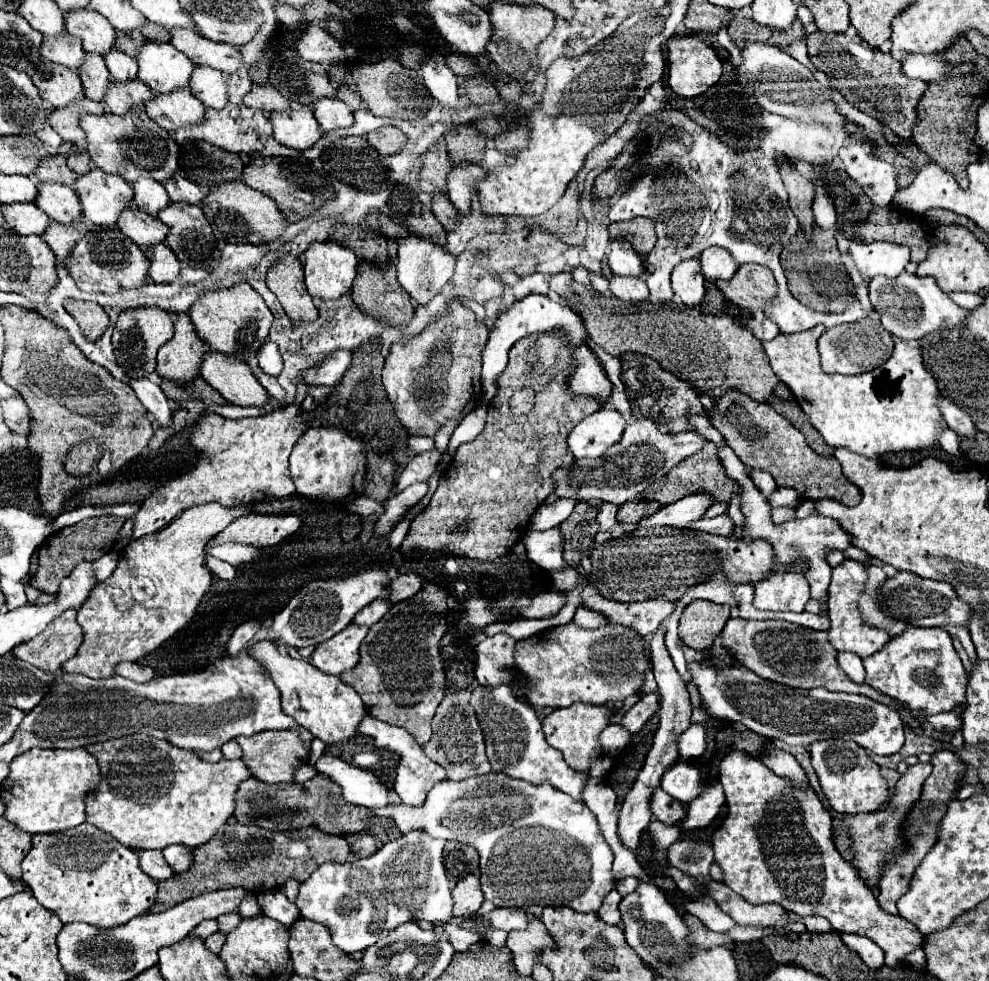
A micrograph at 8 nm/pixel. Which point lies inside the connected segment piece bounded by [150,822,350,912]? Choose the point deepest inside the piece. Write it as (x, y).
(248, 856)

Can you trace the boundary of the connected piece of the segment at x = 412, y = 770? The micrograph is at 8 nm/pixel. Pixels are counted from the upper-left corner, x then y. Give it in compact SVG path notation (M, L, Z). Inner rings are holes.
M366 714L362 718L360 726L358 726L358 732L372 736L376 746L388 748L388 750L392 750L392 752L396 752L400 756L400 764L396 768L398 776L396 776L396 782L394 782L394 790L400 794L404 804L416 804L416 806L422 804L426 794L428 794L428 790L430 790L430 786L434 786L434 782L440 782L442 778L446 778L446 770L440 764L436 764L430 758L426 758L422 746L406 730L402 730L398 726L392 726L392 724L386 724L386 722L376 720L370 714Z

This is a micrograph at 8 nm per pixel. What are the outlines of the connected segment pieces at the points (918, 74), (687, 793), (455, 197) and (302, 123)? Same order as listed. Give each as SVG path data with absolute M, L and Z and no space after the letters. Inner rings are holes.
M906 54L902 60L902 74L906 74L908 78L920 78L924 82L936 80L944 74L970 74L972 66L958 66L952 68L948 66L940 56L932 56L932 54Z
M678 758L670 768L664 770L660 788L682 804L688 804L704 790L704 786L700 784L698 770L689 761L686 762L682 758Z
M464 164L464 166L454 166L448 178L448 198L452 194L452 204L456 206L460 216L470 214L470 198L474 183L486 178L487 171L475 164Z
M292 108L288 112L270 114L270 120L274 126L276 140L282 146L294 148L298 152L312 148L322 138L322 130L308 108L298 108L298 110Z

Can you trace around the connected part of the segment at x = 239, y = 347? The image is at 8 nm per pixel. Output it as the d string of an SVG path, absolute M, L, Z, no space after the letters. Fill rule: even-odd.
M246 282L228 290L204 292L202 298L192 306L190 318L198 338L204 340L212 352L222 352L242 362L248 362L252 356L260 352L260 348L268 340L274 322L274 316L264 304L262 296Z

